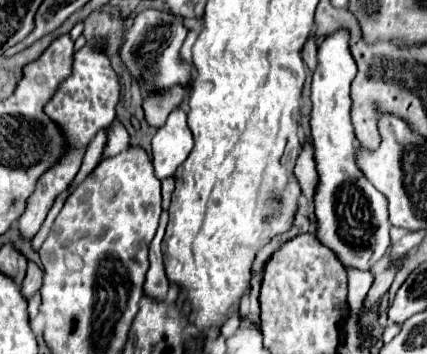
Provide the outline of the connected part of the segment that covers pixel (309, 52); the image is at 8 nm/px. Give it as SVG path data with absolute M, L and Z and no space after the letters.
M312 36L308 42L306 42L306 46L304 46L304 52L302 52L302 56L304 56L304 62L306 62L306 66L308 66L308 70L310 72L314 72L316 70L316 38Z

